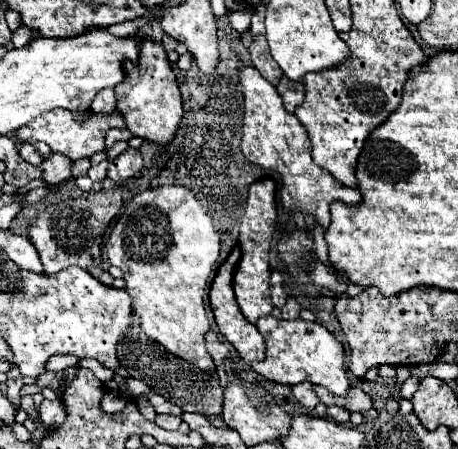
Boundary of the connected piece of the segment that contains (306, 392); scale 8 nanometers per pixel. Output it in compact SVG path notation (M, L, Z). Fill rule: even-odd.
M308 381L294 385L292 391L294 391L294 397L300 401L300 405L306 407L306 409L314 409L320 403L320 399L316 397L316 393L312 389L312 383L308 383Z

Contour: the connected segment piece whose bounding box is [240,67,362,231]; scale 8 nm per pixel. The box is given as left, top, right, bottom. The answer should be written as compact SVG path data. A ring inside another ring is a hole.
M242 67L240 69L240 83L242 83L242 93L244 93L244 131L242 131L242 153L250 163L256 163L264 169L274 169L282 175L282 189L280 189L280 201L286 213L302 213L312 217L314 221L320 223L320 227L326 231L330 227L330 205L334 201L342 201L346 205L360 205L362 203L362 195L358 189L350 189L344 187L342 183L338 183L326 169L318 167L312 161L310 155L310 139L302 127L302 123L296 119L296 115L290 115L284 105L282 105L282 97L276 91L274 85L270 85L254 67Z

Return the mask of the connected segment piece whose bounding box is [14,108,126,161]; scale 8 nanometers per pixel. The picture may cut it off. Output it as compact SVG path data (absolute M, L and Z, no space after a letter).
M56 108L50 113L44 113L42 117L34 119L32 123L28 123L22 129L14 131L14 137L22 143L46 143L50 145L50 149L54 153L62 153L68 159L76 161L76 159L84 159L90 157L98 151L104 151L104 137L108 129L124 129L126 121L122 117L122 113L112 111L112 113L94 113L94 111L68 111L68 109Z

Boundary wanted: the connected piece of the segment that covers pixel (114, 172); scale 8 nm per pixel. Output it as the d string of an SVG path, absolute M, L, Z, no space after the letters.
M126 149L122 155L118 155L114 161L110 161L108 167L108 179L114 183L126 183L142 169L142 155L138 149Z

